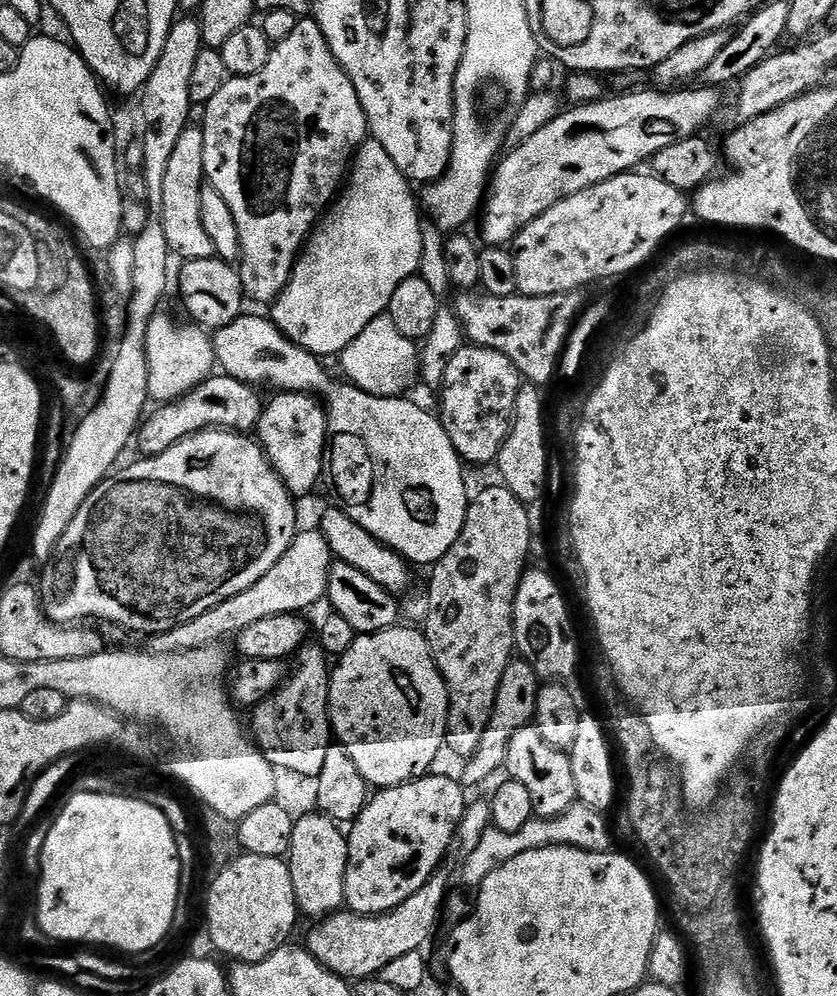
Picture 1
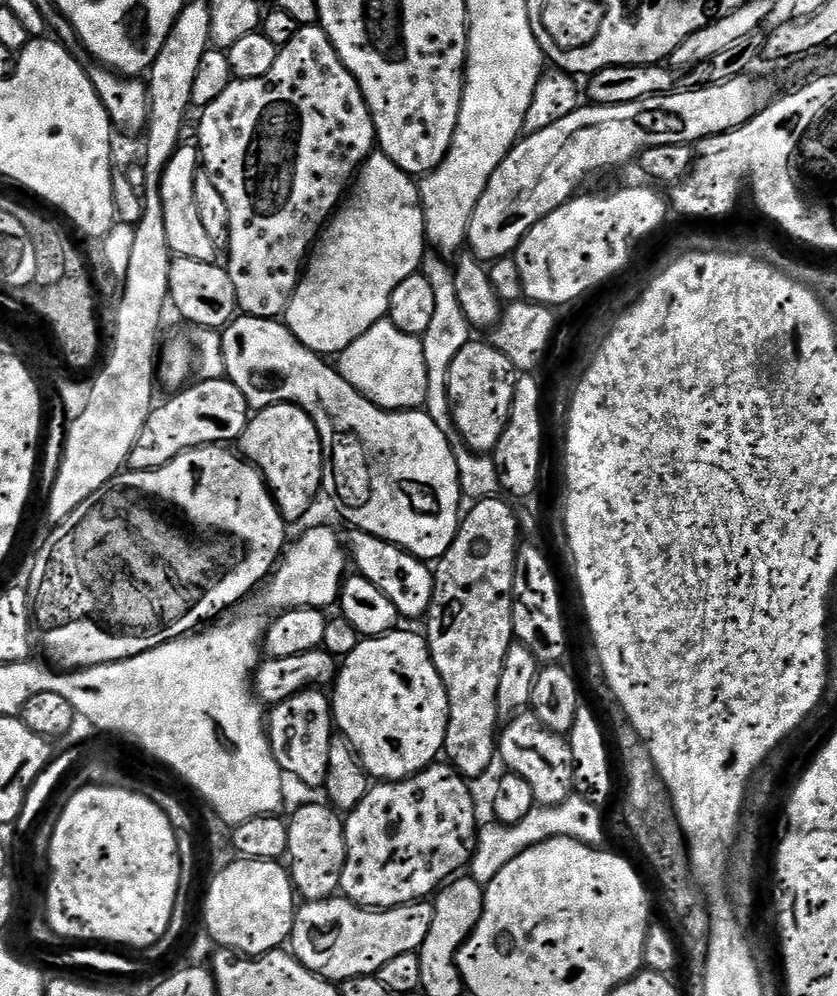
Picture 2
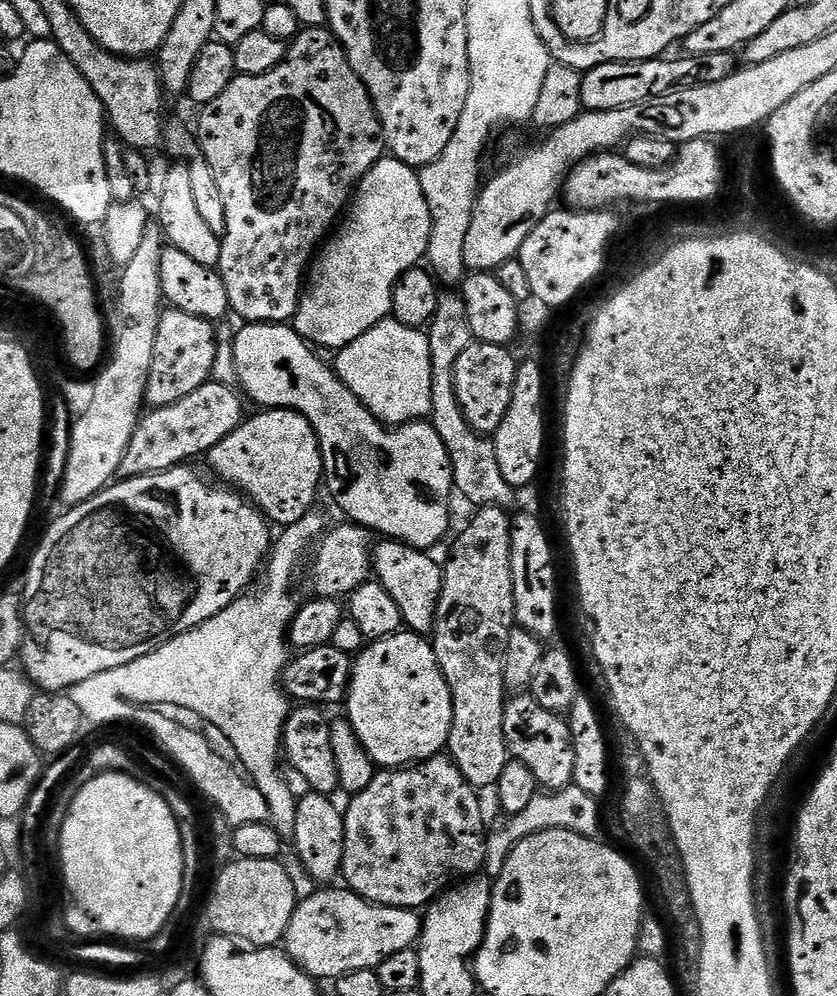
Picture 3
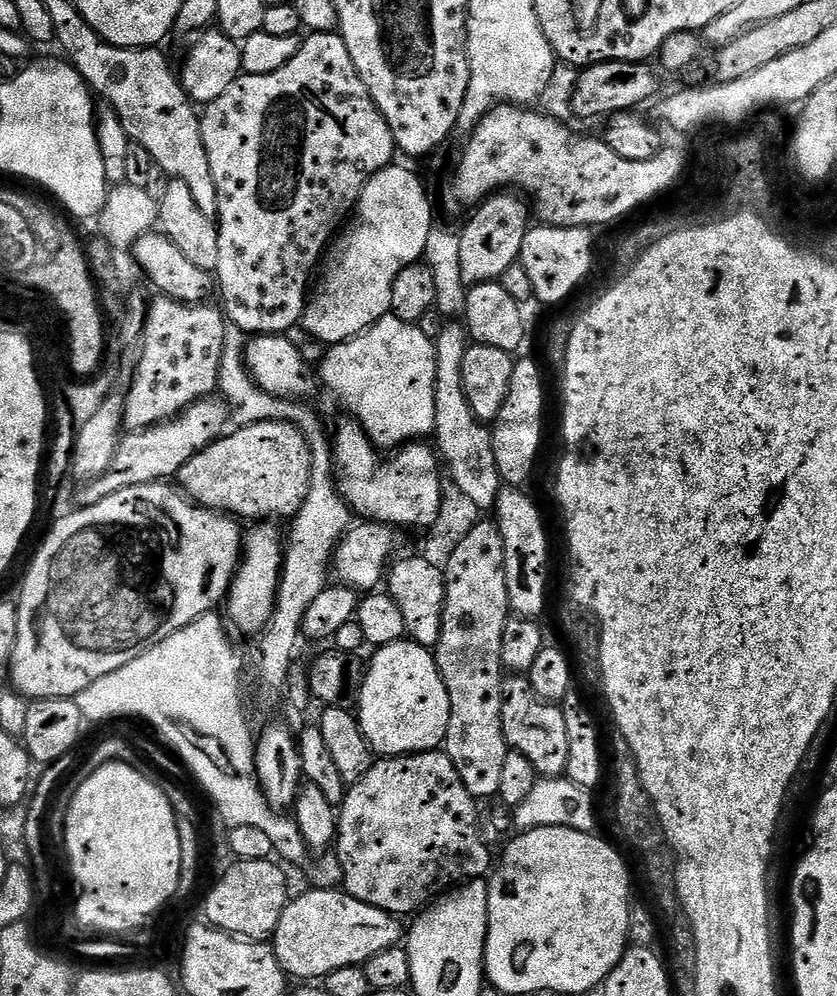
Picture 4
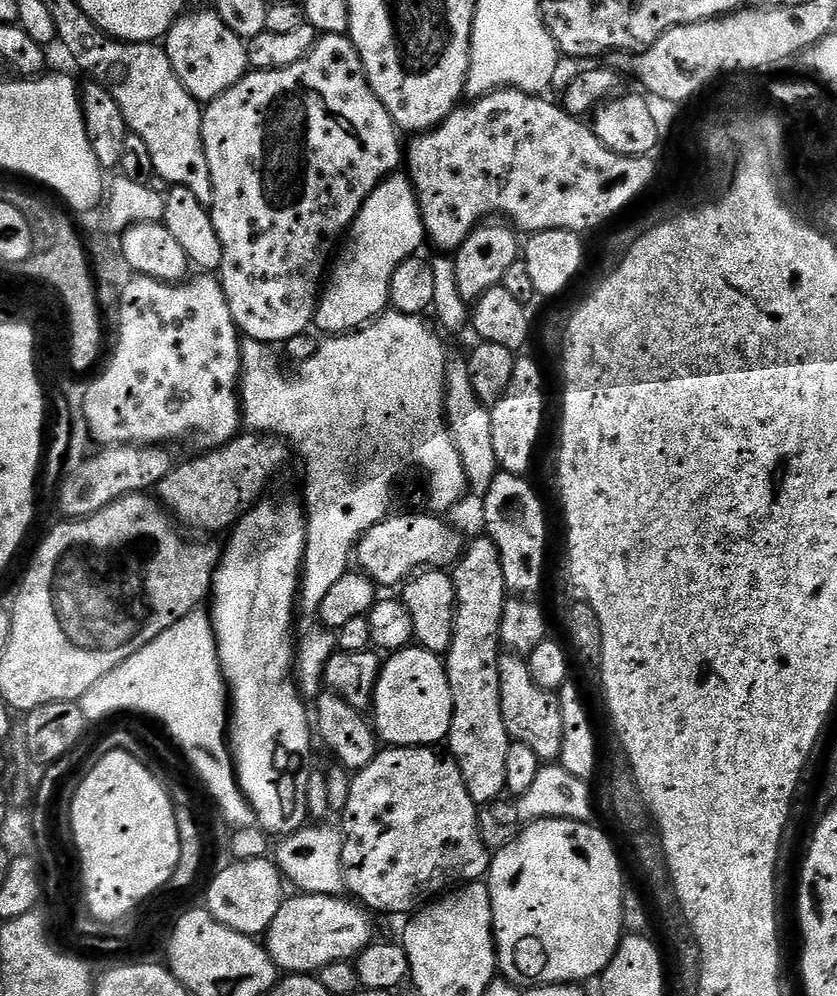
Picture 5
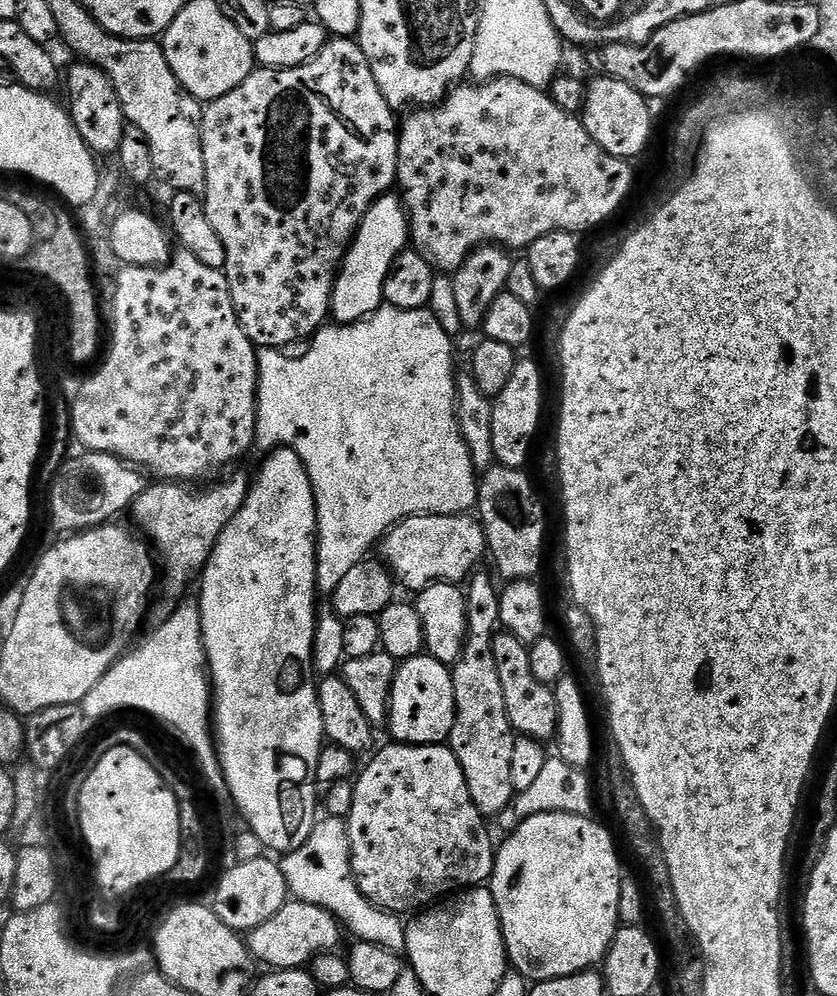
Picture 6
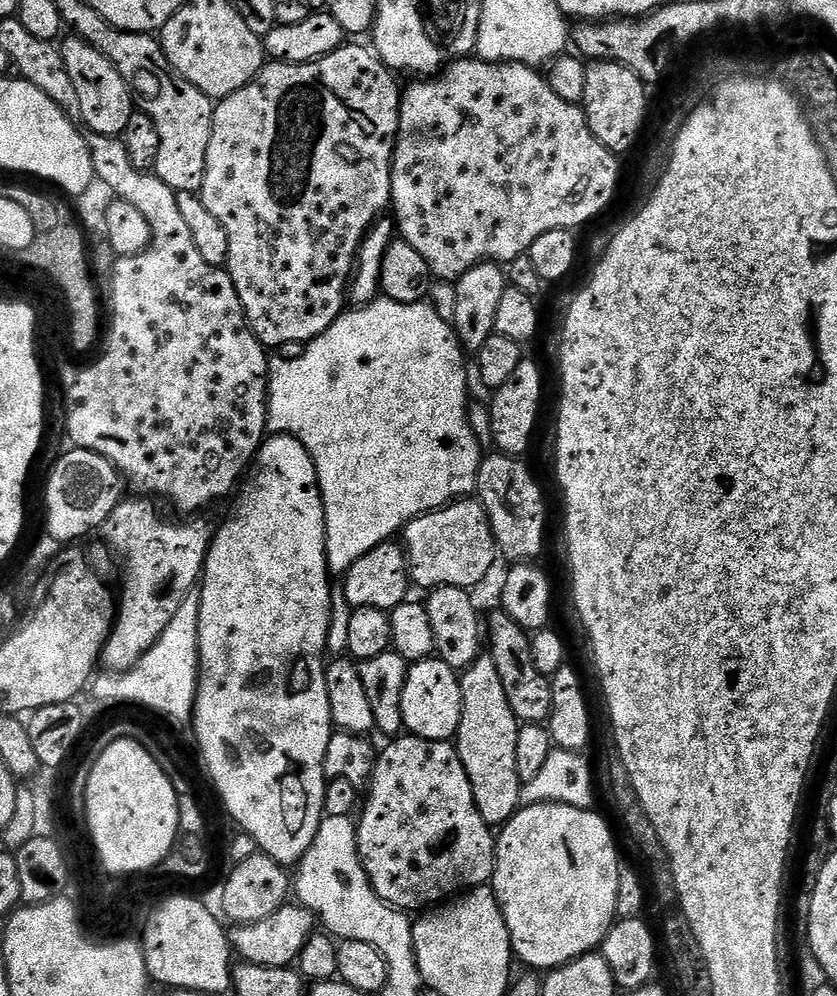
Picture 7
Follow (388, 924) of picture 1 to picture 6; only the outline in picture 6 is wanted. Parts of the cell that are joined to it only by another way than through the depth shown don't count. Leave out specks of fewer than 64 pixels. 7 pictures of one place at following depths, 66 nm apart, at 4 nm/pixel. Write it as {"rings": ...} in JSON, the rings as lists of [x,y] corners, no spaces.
{"rings":[[[292,898],[282,910],[278,910],[278,914],[274,914],[274,918],[266,918],[262,926],[247,933],[246,943],[253,959],[268,964],[264,966],[269,969],[304,968],[311,965],[320,953],[333,951],[340,940],[340,932],[342,925],[332,913],[322,906]]]}

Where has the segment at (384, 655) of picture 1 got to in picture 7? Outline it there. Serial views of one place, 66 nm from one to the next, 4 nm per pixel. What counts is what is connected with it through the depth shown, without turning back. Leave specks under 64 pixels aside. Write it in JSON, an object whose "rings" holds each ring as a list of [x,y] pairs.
{"rings":[[[438,658],[419,660],[408,669],[406,690],[402,692],[402,718],[405,729],[423,740],[451,741],[462,718],[462,690],[457,669]]]}

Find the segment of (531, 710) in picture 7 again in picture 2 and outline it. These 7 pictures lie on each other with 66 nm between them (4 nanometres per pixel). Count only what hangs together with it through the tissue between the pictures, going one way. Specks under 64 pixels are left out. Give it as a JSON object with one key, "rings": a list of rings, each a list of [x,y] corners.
{"rings":[[[532,711],[520,712],[503,725],[498,736],[498,760],[507,771],[530,782],[537,804],[558,806],[574,794],[574,754],[567,735],[550,730]]]}

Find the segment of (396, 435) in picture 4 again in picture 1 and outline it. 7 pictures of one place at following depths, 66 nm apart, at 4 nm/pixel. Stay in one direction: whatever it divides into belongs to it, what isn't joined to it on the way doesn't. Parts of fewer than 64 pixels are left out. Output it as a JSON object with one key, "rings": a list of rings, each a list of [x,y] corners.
{"rings":[[[384,313],[374,318],[362,334],[341,352],[338,363],[345,374],[343,377],[363,392],[372,396],[403,397],[418,382],[419,347],[415,341],[403,338],[393,319]]]}

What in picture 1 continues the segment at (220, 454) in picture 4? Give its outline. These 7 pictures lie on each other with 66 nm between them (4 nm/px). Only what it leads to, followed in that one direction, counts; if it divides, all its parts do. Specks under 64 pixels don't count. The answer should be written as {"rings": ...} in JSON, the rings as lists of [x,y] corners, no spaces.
{"rings":[[[282,392],[273,397],[265,403],[260,421],[256,423],[255,439],[289,493],[296,498],[308,496],[324,472],[324,452],[326,456],[329,447],[327,411],[315,395],[305,392]]]}

